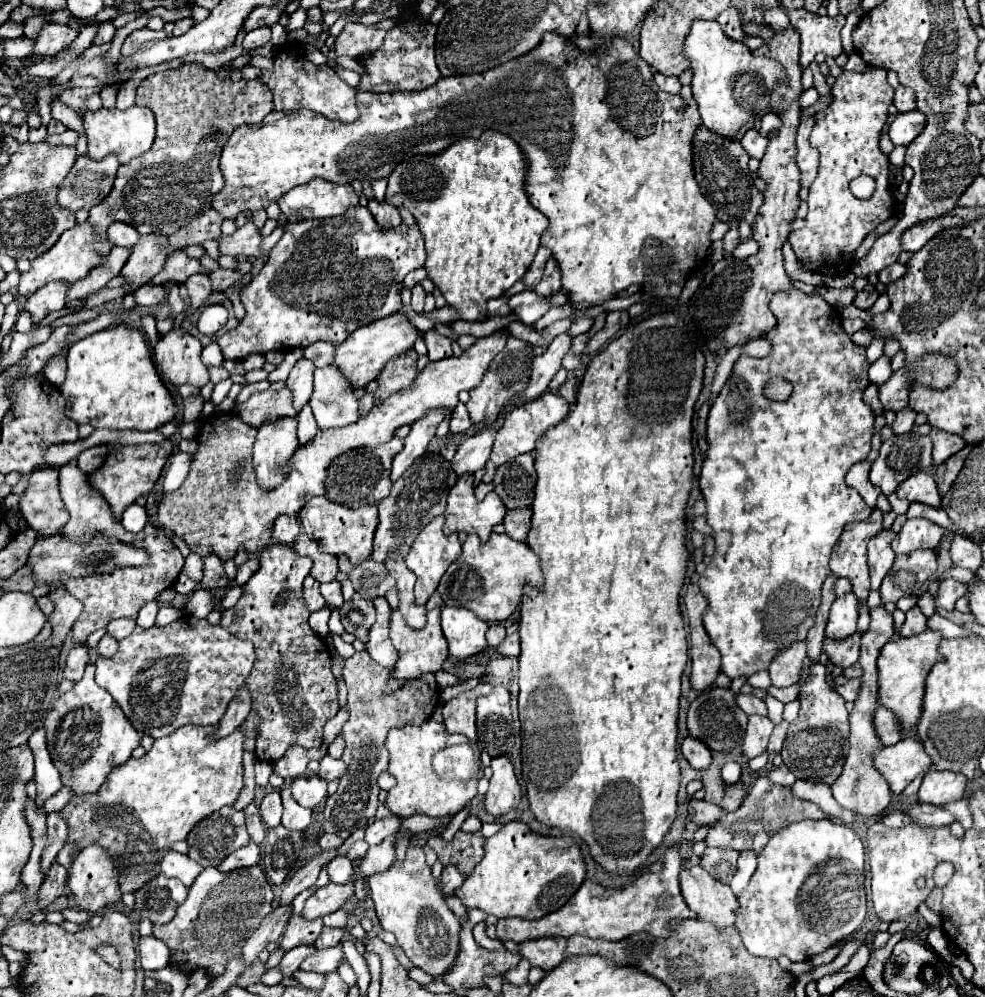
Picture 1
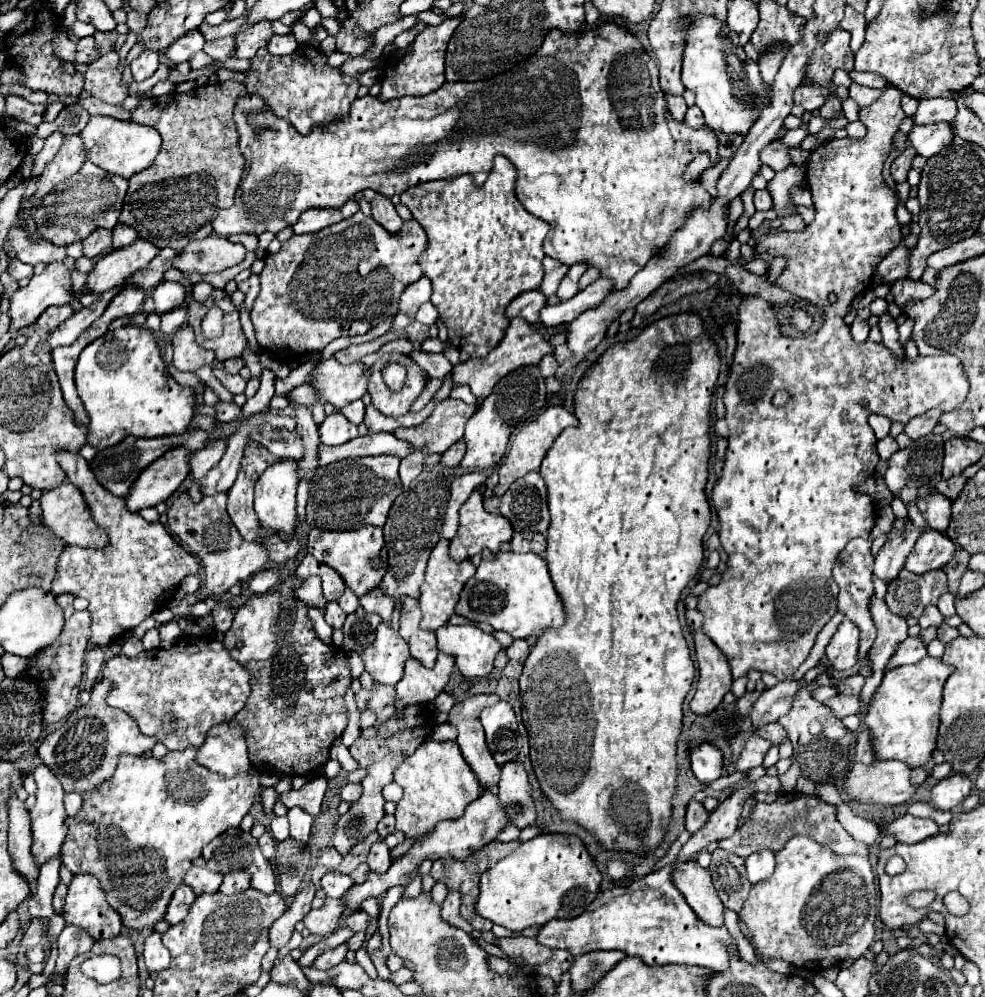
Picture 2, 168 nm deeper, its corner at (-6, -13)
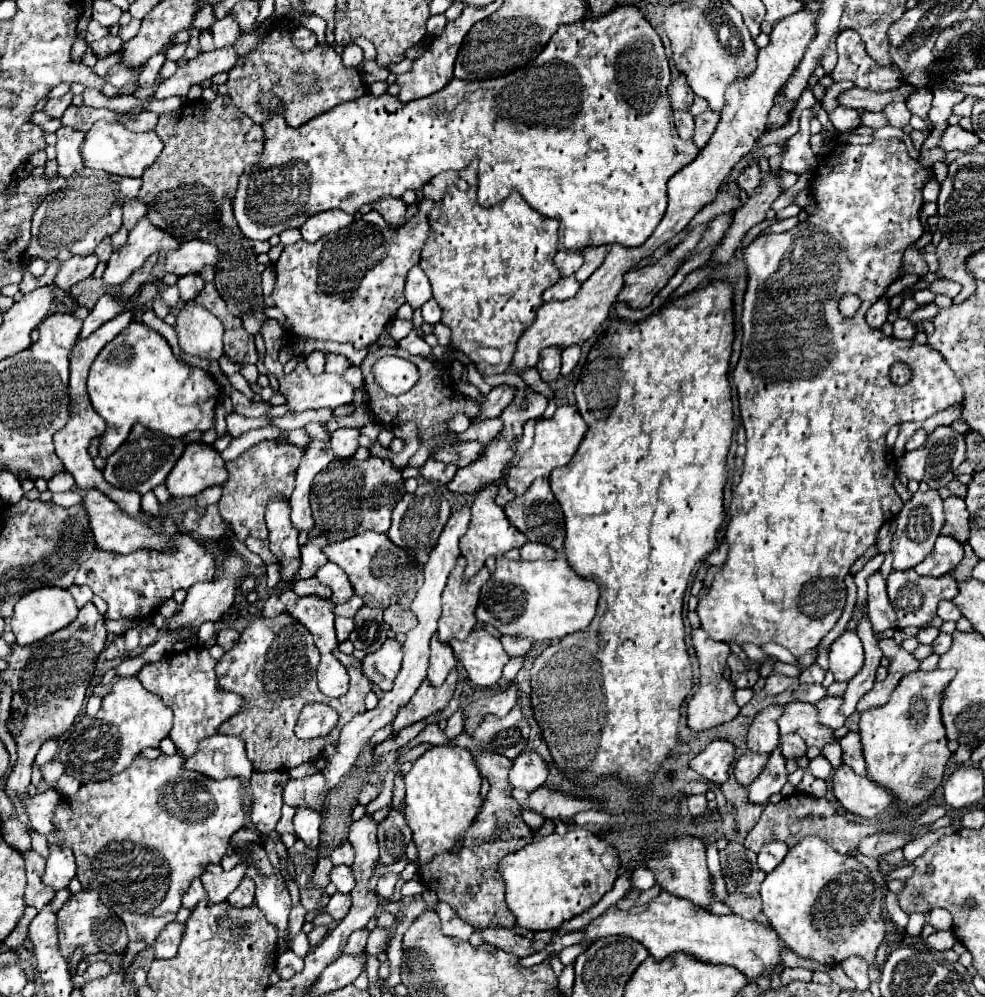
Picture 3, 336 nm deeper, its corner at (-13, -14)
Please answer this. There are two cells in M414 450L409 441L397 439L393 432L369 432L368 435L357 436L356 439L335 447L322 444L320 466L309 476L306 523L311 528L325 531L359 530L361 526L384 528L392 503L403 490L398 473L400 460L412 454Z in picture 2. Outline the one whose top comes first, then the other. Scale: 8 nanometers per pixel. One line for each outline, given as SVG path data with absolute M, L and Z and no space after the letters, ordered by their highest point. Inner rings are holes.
M369 432L368 435L357 436L343 445L331 447L322 444L320 466L340 459L379 455L392 455L402 460L414 450L409 441L397 439L393 432Z
M392 455L346 458L319 466L309 476L306 523L325 531L359 530L361 526L384 528L392 503L403 490L399 466L399 458Z

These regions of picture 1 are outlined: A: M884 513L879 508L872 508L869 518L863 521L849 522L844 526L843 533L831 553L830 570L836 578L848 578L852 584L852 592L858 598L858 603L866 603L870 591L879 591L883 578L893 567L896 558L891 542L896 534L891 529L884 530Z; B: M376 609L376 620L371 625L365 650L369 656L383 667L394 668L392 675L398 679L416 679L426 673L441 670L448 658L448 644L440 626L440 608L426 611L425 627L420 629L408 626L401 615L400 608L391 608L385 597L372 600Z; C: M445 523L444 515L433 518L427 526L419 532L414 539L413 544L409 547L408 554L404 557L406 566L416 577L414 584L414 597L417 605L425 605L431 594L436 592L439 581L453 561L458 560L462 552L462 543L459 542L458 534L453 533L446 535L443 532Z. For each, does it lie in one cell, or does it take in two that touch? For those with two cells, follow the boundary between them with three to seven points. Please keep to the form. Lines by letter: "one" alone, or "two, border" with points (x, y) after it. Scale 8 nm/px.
A: two, border (883, 529), (866, 546), (870, 590)
B: two, border (392, 609), (389, 618), (389, 638), (397, 650), (394, 667)
C: one

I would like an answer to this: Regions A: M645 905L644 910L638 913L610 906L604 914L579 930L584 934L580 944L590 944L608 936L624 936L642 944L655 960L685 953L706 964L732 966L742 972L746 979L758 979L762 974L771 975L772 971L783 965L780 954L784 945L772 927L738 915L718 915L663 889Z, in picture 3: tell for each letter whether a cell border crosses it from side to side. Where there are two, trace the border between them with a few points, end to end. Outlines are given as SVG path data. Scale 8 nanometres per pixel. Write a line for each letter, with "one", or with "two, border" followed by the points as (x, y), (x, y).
A: one

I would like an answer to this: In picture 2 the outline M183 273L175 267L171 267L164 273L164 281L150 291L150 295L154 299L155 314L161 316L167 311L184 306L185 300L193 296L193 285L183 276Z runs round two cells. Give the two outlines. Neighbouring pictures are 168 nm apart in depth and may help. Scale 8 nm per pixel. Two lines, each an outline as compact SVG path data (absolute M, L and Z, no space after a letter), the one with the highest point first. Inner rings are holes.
M171 267L171 269L168 269L166 273L164 273L164 281L174 281L175 283L181 283L187 291L187 297L186 299L190 299L192 295L192 283L189 282L184 276L182 271L179 271L178 269L175 269L175 267Z
M162 281L150 291L150 295L154 299L154 313L161 316L167 311L173 311L173 309L184 306L187 291L181 283Z

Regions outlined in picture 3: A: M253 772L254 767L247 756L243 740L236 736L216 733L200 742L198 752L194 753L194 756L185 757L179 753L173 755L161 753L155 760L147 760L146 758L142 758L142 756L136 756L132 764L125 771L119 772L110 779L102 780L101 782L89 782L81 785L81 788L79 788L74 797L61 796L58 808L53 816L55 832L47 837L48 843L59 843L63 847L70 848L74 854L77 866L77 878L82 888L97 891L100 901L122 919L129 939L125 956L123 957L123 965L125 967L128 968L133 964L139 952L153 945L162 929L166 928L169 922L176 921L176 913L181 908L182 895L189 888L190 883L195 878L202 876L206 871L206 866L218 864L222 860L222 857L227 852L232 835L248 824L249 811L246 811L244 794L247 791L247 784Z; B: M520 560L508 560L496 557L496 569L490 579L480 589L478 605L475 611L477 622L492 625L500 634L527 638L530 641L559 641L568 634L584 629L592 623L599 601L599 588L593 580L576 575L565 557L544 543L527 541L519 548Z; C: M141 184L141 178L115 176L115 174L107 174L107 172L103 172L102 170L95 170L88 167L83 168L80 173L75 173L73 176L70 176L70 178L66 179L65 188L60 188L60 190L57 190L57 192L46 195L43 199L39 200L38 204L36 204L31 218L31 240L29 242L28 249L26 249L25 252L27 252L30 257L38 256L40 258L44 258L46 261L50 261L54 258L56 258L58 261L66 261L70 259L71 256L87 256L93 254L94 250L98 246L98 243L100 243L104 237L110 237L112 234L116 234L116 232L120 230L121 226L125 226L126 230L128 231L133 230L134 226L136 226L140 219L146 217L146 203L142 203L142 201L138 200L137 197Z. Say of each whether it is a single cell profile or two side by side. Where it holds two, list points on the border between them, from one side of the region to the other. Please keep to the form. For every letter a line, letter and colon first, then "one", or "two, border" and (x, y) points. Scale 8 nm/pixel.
A: two, border (186, 757), (183, 765), (188, 769), (194, 769), (215, 779), (236, 776), (246, 784)
B: two, border (560, 555), (552, 559), (520, 559)
C: two, border (137, 197), (128, 200), (121, 207), (123, 225)

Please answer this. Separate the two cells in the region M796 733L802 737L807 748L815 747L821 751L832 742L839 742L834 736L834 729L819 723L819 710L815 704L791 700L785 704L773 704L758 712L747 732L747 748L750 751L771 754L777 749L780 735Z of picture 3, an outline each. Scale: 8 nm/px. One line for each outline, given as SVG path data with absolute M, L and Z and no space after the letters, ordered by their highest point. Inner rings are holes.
M791 700L784 704L783 714L780 715L778 720L778 727L781 735L796 733L802 737L807 748L815 747L819 751L823 750L827 744L839 742L834 736L834 729L819 723L819 710L815 707L815 704L803 701Z
M773 704L758 712L747 732L747 748L750 751L771 754L780 739L778 720L784 704Z

